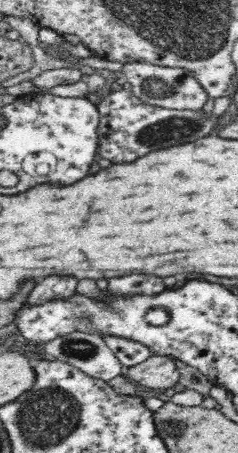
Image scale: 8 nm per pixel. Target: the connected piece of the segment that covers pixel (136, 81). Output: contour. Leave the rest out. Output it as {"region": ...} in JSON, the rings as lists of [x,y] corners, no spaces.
{"region":[[[127,62],[122,66],[125,82],[131,86],[135,96],[153,106],[168,108],[169,110],[202,110],[209,95],[201,83],[193,76],[190,70],[179,67],[162,67],[151,63]]]}

